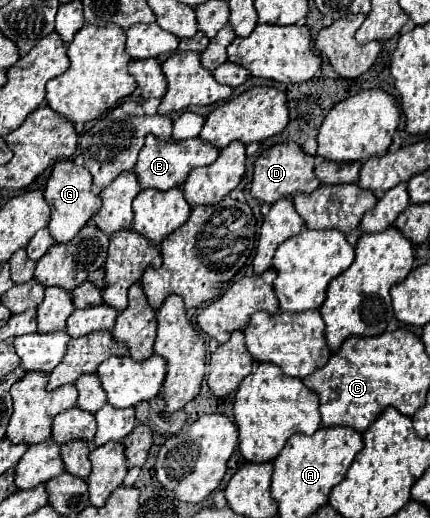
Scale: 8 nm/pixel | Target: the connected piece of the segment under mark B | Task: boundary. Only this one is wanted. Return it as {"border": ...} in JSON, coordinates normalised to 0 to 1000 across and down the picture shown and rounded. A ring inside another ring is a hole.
{"border":[[[344,261],[340,264],[340,276],[321,299],[321,315],[312,322],[316,338],[321,338],[321,349],[330,357],[330,365],[344,365],[344,361],[363,361],[363,365],[400,365],[409,357],[423,357],[437,342],[437,334],[451,326],[451,322],[470,322],[470,319],[488,319],[502,303],[507,303],[512,288],[507,284],[493,284],[493,276],[474,276],[470,268],[460,264],[447,264],[447,268],[433,268],[433,272],[377,272],[377,268],[363,268],[358,261]]]}

